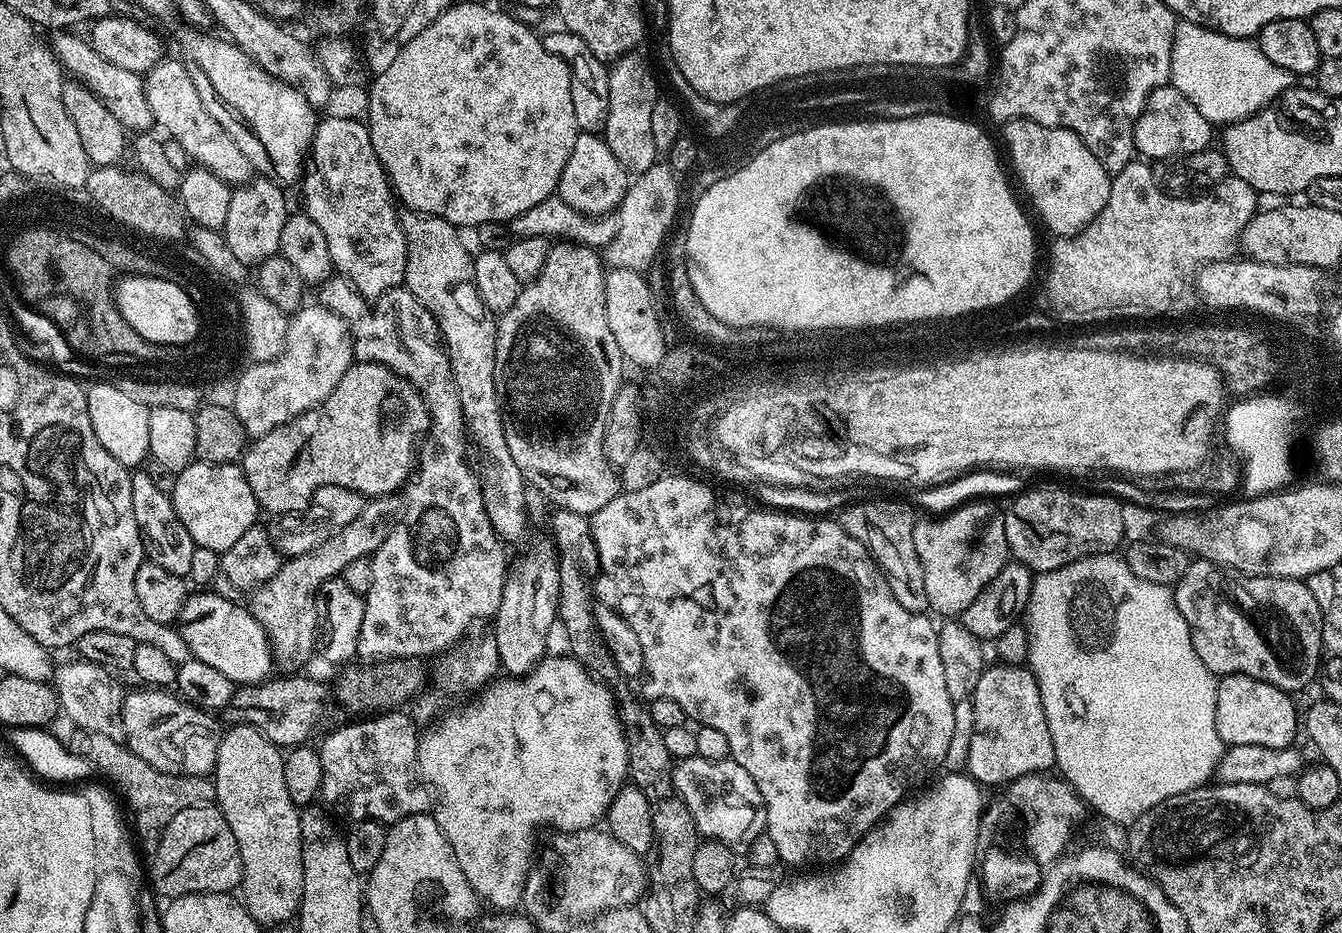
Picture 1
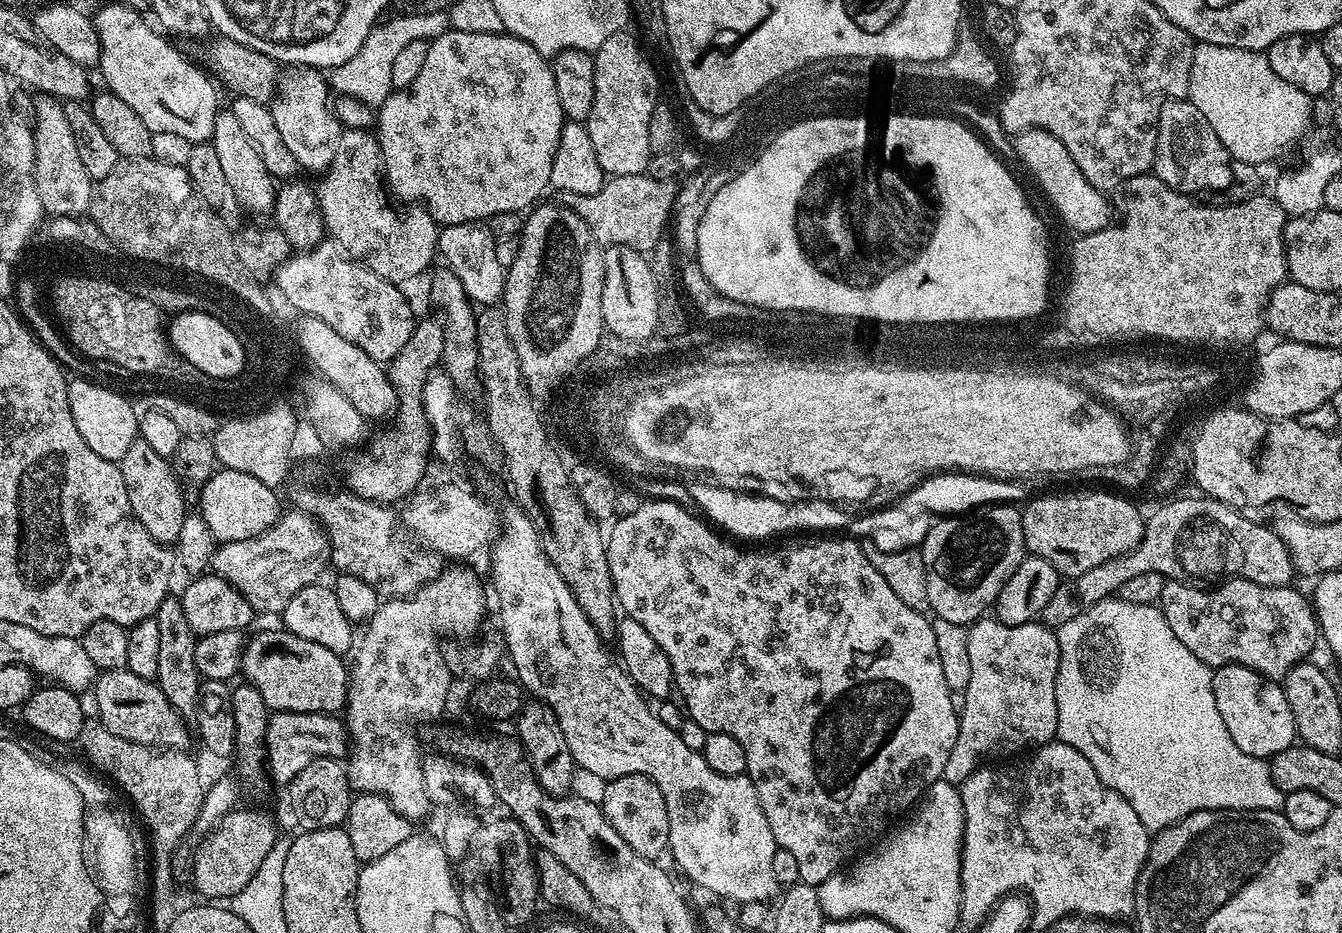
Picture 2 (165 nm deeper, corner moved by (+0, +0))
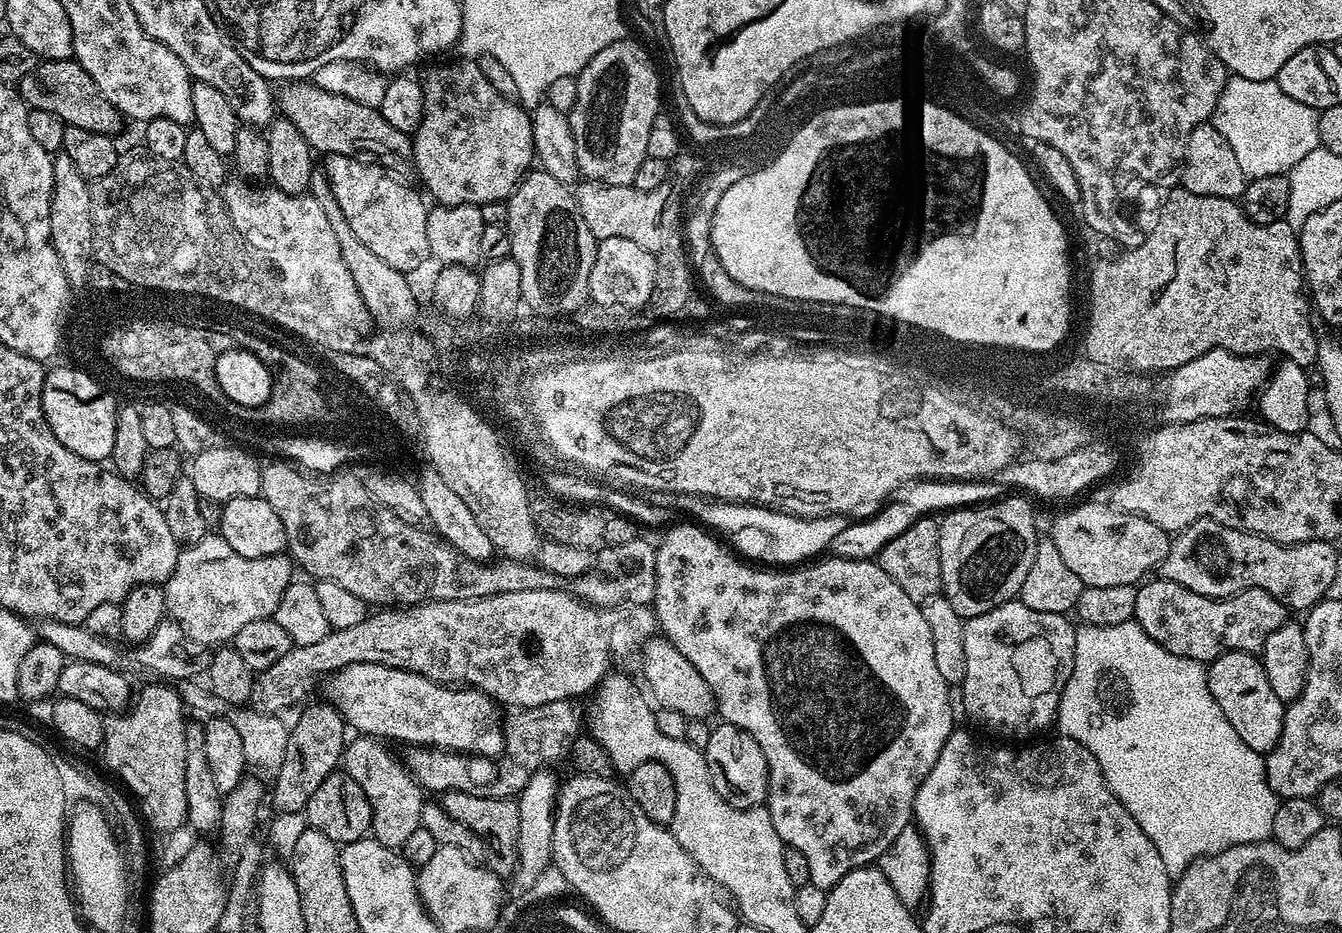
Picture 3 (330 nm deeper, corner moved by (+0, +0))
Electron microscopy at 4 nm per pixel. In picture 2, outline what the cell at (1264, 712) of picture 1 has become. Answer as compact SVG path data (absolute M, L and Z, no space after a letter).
M1226 664L1215 669L1212 698L1218 702L1220 720L1226 722L1230 737L1234 738L1242 754L1271 758L1297 743L1296 718L1283 687L1275 679L1241 664Z

